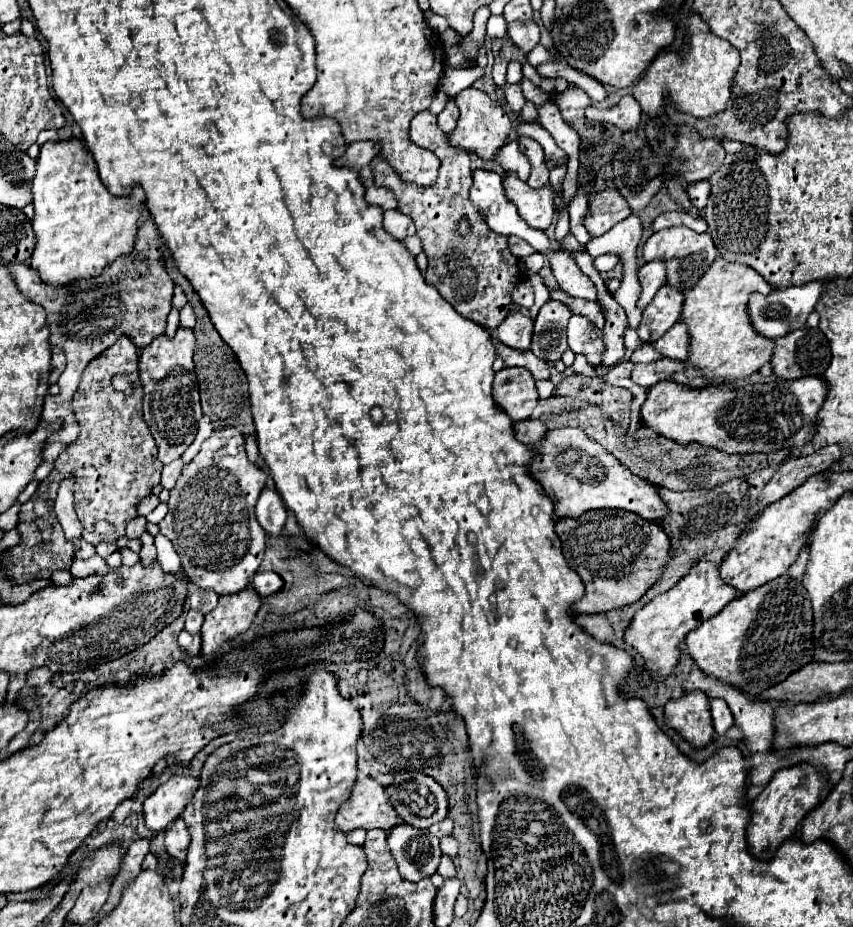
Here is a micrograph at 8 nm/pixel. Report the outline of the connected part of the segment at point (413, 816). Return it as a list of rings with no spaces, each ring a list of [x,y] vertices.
[[[413,773],[407,781],[391,783],[385,791],[401,821],[417,829],[427,829],[447,815],[447,793],[425,773]]]

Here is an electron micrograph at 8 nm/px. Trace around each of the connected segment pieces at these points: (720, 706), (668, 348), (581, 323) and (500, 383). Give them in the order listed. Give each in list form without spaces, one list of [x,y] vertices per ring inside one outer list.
[[[711,699],[711,717],[717,735],[725,735],[725,731],[733,725],[733,715],[723,699]]]
[[[679,321],[661,339],[657,339],[653,343],[653,347],[663,357],[669,357],[675,361],[685,361],[687,359],[687,343],[689,343],[689,335],[685,331],[685,325]]]
[[[571,315],[567,325],[567,339],[569,349],[573,353],[583,353],[593,367],[601,365],[601,351],[603,351],[601,329],[597,329],[587,317]]]
[[[505,367],[495,373],[493,397],[515,423],[529,419],[539,399],[533,375],[519,367]]]

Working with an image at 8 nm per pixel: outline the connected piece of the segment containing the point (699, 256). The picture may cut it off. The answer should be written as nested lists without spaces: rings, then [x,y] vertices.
[[[671,227],[671,229],[663,229],[663,231],[653,233],[641,251],[641,257],[645,263],[663,261],[665,269],[667,269],[665,285],[677,287],[683,293],[689,291],[701,279],[701,275],[715,261],[715,255],[717,255],[717,249],[711,241],[711,235],[709,233],[697,233],[697,231],[687,229],[687,227]]]

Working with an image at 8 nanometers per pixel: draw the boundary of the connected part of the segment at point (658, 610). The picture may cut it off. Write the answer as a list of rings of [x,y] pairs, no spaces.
[[[699,559],[697,565],[677,585],[657,595],[635,613],[631,625],[625,631],[625,641],[643,655],[645,667],[653,673],[653,679],[661,679],[673,673],[679,659],[679,643],[689,631],[699,627],[701,621],[717,615],[727,603],[739,597],[739,591],[723,581],[723,577],[719,575],[719,567],[721,563]]]

